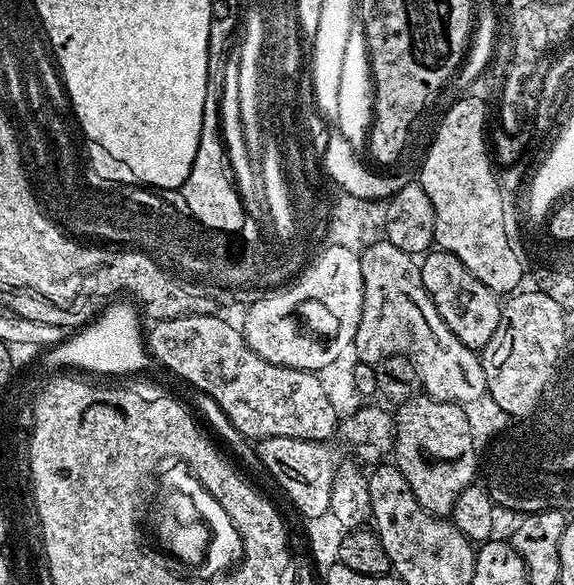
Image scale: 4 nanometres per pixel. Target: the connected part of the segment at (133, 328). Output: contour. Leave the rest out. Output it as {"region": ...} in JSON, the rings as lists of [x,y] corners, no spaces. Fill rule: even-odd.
{"region":[[[122,300],[113,301],[105,311],[101,311],[97,320],[83,325],[74,333],[67,335],[63,341],[49,347],[43,355],[43,362],[52,368],[78,368],[80,372],[110,374],[112,378],[124,374],[132,376],[143,373],[150,362],[150,352],[146,343],[143,325],[138,322],[135,310]]]}

